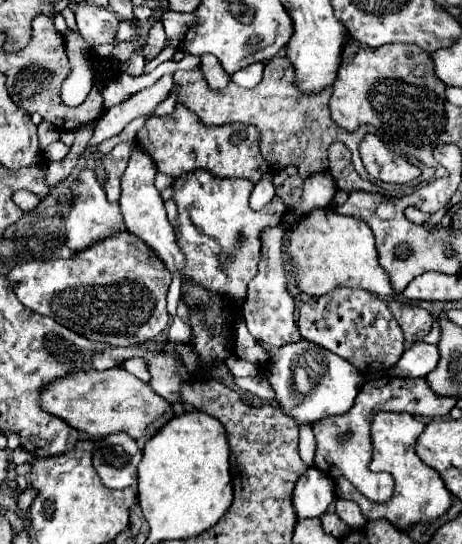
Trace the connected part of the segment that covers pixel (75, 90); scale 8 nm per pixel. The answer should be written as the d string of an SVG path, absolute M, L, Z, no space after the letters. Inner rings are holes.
M77 28L65 32L67 54L71 60L71 74L63 82L61 98L65 104L81 104L93 86L93 68L89 62L89 44L83 42Z

